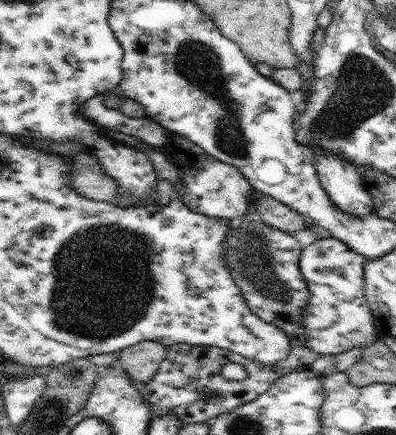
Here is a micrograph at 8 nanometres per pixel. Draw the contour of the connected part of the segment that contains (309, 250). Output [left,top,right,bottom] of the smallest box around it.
[299,235,378,356]

